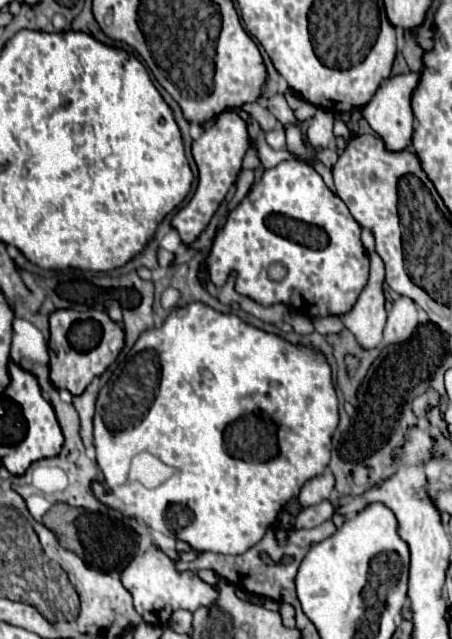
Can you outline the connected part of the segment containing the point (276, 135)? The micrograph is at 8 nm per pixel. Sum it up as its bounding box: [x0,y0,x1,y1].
[265,125,286,149]

